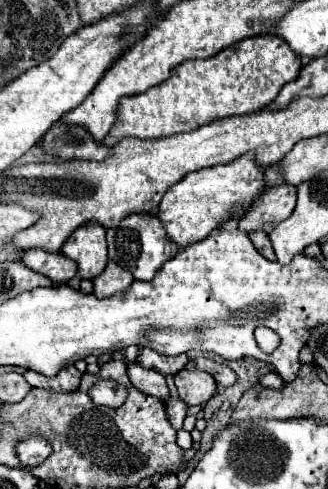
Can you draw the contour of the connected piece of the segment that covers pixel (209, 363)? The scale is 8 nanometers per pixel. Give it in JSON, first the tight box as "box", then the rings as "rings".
{"box":[186,357,236,387],"rings":[[[194,357],[188,361],[186,369],[200,369],[200,371],[206,371],[210,373],[216,381],[220,381],[224,387],[230,387],[236,383],[236,373],[224,365],[224,363],[216,363],[212,359],[206,359],[206,357]]]}

